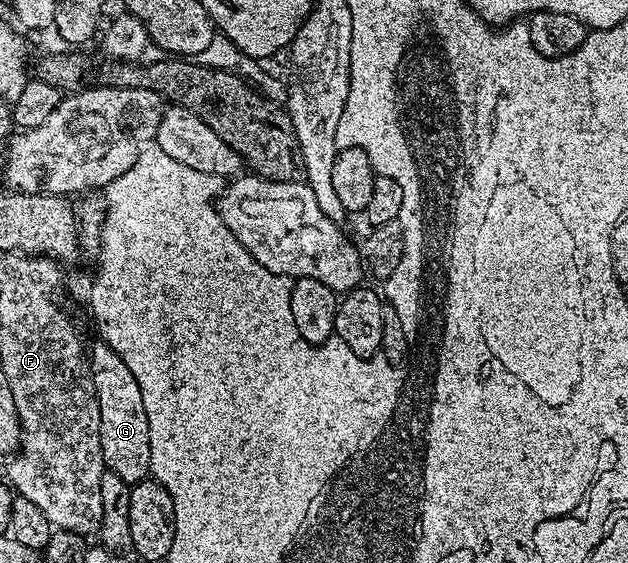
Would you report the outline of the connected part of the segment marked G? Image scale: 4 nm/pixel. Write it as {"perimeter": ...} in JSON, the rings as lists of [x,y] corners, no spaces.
{"perimeter":[[[95,340],[89,346],[89,373],[91,375],[91,383],[95,389],[95,399],[99,405],[99,431],[101,432],[101,452],[104,454],[104,464],[106,469],[112,470],[117,476],[121,476],[121,480],[125,480],[128,486],[135,486],[139,482],[148,481],[151,473],[151,457],[149,456],[149,416],[145,412],[145,404],[141,400],[141,388],[137,388],[137,380],[133,380],[133,372],[129,372],[129,367],[125,365],[125,360],[121,360],[121,356],[117,356],[117,352],[113,352],[113,348],[109,348],[106,342]]]}

